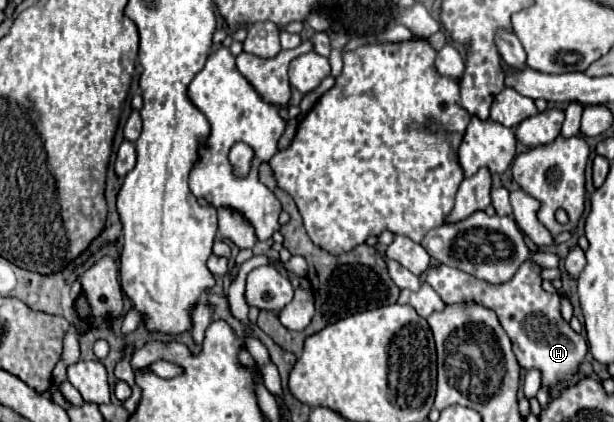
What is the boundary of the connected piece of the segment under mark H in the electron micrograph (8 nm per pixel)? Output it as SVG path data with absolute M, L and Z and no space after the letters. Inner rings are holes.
M525 260L515 276L503 284L489 284L477 280L475 276L459 270L449 268L445 264L431 266L427 270L427 284L441 296L445 304L455 302L477 302L497 312L501 326L509 334L513 342L513 352L517 356L519 366L527 372L537 368L541 372L541 384L551 390L561 382L567 382L577 374L579 364L587 354L587 342L581 334L577 334L569 322L563 320L559 312L559 294L549 294L541 288L541 266L533 260Z

